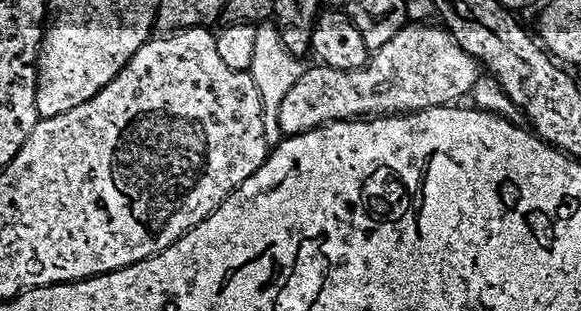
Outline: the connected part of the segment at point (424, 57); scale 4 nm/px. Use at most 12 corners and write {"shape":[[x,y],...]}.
{"shape":[[410,22],[363,68],[307,67],[283,137],[338,120],[445,108],[480,65]]}

